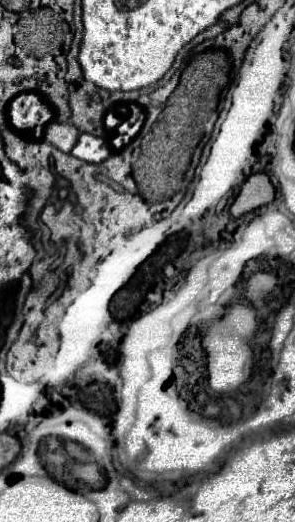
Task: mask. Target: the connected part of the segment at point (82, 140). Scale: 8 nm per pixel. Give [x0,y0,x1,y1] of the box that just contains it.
[71,134,111,164]

